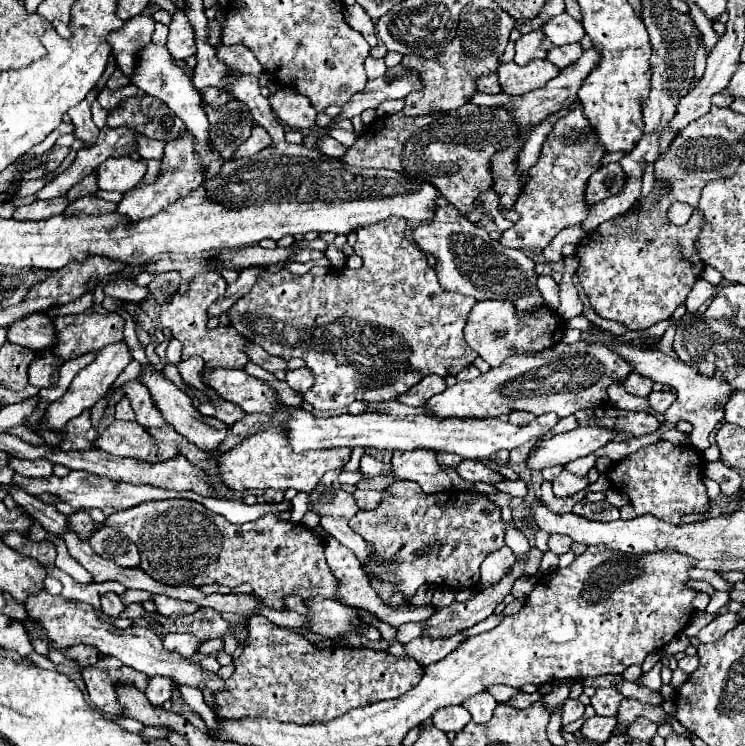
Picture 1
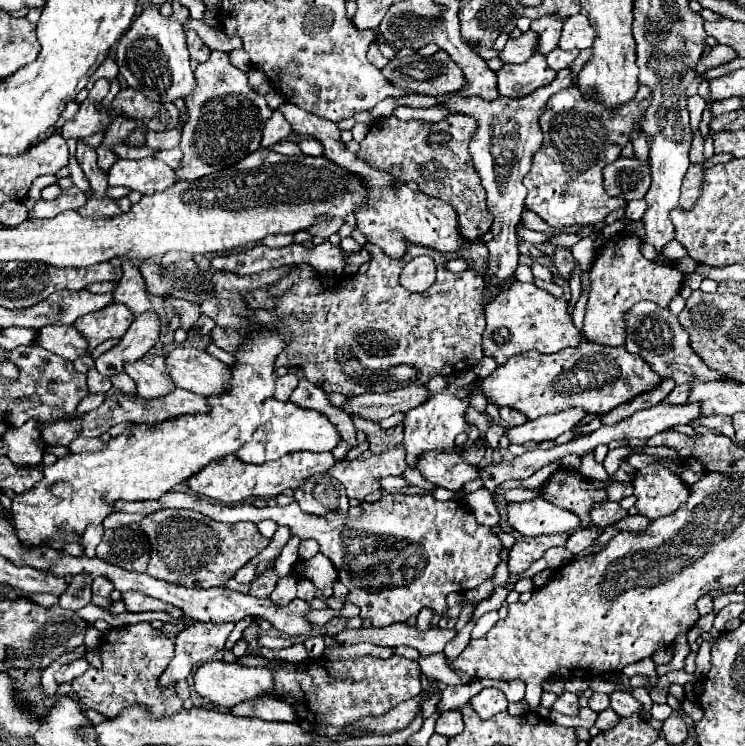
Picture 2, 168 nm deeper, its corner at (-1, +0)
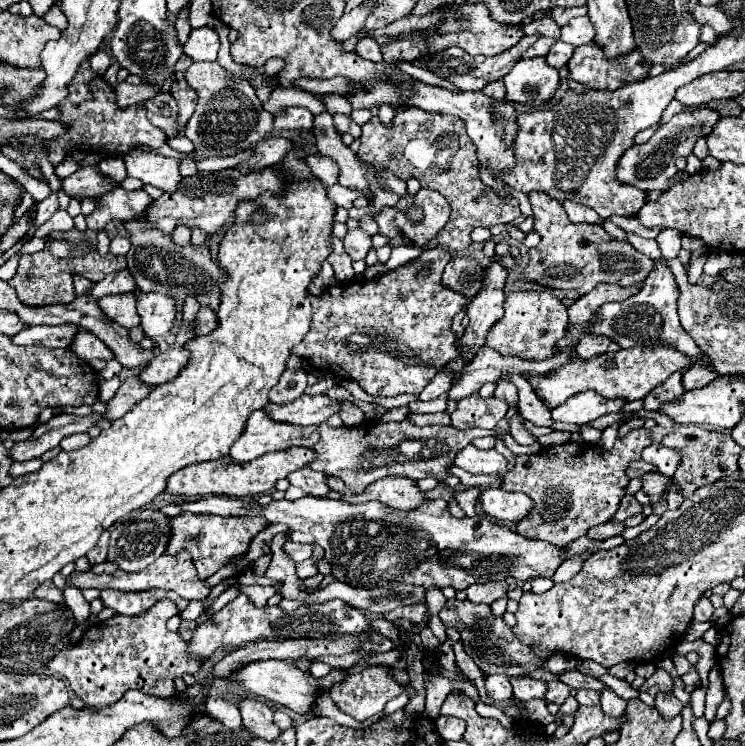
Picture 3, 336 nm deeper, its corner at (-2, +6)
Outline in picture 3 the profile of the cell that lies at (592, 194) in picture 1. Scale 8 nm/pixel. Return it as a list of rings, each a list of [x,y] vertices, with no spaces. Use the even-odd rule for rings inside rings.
[[[699,106],[693,112],[681,112],[681,114],[673,116],[671,122],[657,128],[657,136],[653,136],[645,144],[631,146],[619,158],[617,172],[615,172],[617,180],[621,184],[631,184],[631,186],[635,186],[635,188],[639,188],[643,192],[647,192],[647,190],[667,190],[667,180],[677,172],[675,160],[679,156],[689,156],[691,150],[693,150],[695,140],[699,136],[709,136],[719,118],[721,118],[721,114],[717,110],[703,108],[703,106]],[[655,144],[657,144],[657,148],[655,148]]]

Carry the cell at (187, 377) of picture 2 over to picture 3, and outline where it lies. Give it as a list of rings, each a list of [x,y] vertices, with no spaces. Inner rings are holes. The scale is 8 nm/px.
[[[171,346],[163,354],[157,354],[147,368],[139,372],[139,380],[147,386],[165,384],[167,380],[173,380],[185,364],[189,364],[189,352],[183,346]]]

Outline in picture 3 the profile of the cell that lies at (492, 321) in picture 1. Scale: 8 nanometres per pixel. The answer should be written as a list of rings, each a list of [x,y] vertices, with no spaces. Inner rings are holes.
[[[519,290],[507,294],[505,314],[487,334],[485,346],[493,348],[501,356],[519,356],[523,360],[549,360],[555,356],[555,344],[567,336],[567,308],[563,300],[549,290]]]

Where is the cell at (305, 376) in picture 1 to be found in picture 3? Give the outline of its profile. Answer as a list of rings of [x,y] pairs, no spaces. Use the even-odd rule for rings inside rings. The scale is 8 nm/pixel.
[[[285,370],[279,382],[269,392],[269,400],[273,404],[289,404],[299,398],[307,388],[307,374],[305,370]]]

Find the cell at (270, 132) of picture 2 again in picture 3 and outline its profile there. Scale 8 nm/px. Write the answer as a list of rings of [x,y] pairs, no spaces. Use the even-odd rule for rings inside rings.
[[[283,108],[273,118],[273,126],[277,132],[301,132],[311,130],[313,126],[313,114],[307,108]]]

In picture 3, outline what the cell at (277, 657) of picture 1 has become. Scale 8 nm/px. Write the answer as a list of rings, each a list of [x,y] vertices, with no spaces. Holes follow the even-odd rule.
[[[371,664],[371,666],[365,666],[359,674],[349,674],[345,676],[343,682],[337,682],[331,686],[331,698],[335,702],[335,706],[339,710],[343,710],[345,714],[349,714],[351,718],[363,722],[371,716],[375,716],[377,712],[381,712],[385,708],[385,704],[399,696],[403,692],[403,686],[393,678],[391,674],[391,668],[385,666],[385,664]]]

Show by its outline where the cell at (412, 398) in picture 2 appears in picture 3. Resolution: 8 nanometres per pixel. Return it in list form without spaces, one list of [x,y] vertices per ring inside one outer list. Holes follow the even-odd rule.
[[[303,394],[299,400],[293,400],[291,404],[285,404],[285,406],[277,406],[277,404],[269,402],[265,406],[265,410],[273,420],[309,426],[309,424],[323,424],[333,414],[341,414],[343,400],[333,400],[325,394],[323,396]]]

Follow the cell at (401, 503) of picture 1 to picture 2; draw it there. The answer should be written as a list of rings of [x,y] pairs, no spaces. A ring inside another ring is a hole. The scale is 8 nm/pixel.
[[[170,492],[162,496],[158,502],[122,502],[118,506],[118,512],[132,512],[132,514],[152,514],[164,508],[188,508],[196,510],[212,520],[218,522],[262,522],[262,520],[274,520],[278,526],[288,526],[290,534],[298,536],[300,540],[316,540],[320,544],[320,552],[328,556],[338,572],[338,580],[348,588],[348,600],[360,608],[360,618],[370,620],[374,628],[390,626],[396,622],[406,622],[410,616],[418,616],[422,608],[432,608],[434,614],[442,614],[448,604],[444,598],[450,592],[466,592],[476,586],[480,586],[484,580],[494,576],[496,566],[502,562],[502,542],[498,536],[492,534],[488,526],[482,526],[476,522],[472,510],[464,502],[438,502],[430,494],[416,494],[416,496],[404,496],[404,494],[384,494],[384,498],[376,504],[360,504],[356,508],[350,508],[346,514],[306,514],[300,510],[298,502],[292,502],[290,506],[268,506],[268,508],[256,508],[252,504],[220,504],[212,502],[208,498],[200,498],[196,494],[188,492]]]

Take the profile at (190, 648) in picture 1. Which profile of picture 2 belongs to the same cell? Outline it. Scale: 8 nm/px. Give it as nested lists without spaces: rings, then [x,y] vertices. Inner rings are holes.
[[[194,622],[176,636],[176,656],[160,676],[160,686],[166,688],[172,682],[188,678],[188,674],[208,662],[218,650],[224,650],[226,638],[234,624],[210,624]]]

